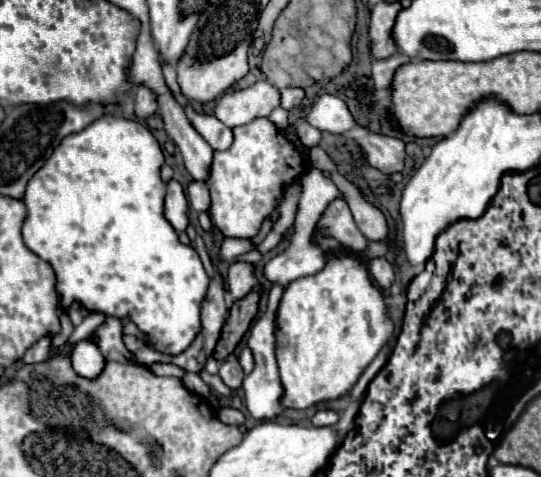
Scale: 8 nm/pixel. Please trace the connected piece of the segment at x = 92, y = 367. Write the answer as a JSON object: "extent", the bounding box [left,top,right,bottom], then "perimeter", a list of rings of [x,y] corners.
{"extent":[72,337,106,379],"perimeter":[[[92,337],[78,341],[76,347],[72,349],[72,367],[82,377],[92,379],[92,377],[100,375],[104,363],[106,363],[106,359],[102,357],[102,351],[98,349],[98,345]]]}

